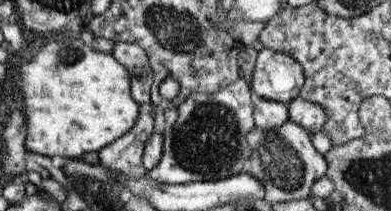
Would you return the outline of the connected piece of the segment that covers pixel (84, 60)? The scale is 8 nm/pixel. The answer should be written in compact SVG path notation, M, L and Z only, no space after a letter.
M60 40L44 44L32 60L24 62L16 80L16 92L22 96L22 108L28 134L26 150L42 156L66 156L69 159L81 158L84 152L96 152L100 146L114 142L120 134L126 134L139 117L139 104L130 96L130 75L112 58L110 53L91 48L80 40Z

